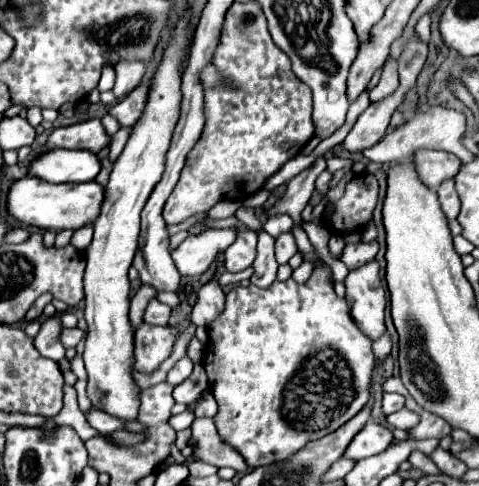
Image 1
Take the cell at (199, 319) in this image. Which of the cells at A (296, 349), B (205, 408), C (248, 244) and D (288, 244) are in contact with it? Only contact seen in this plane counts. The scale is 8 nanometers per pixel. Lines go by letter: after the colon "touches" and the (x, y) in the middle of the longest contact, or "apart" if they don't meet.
A: touches (220, 312)
B: apart
C: touches (223, 261)
D: apart

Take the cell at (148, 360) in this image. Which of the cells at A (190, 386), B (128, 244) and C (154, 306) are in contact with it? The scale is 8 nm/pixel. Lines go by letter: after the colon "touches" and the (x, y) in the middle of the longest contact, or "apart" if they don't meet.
A: apart
B: touches (132, 350)
C: touches (155, 325)

